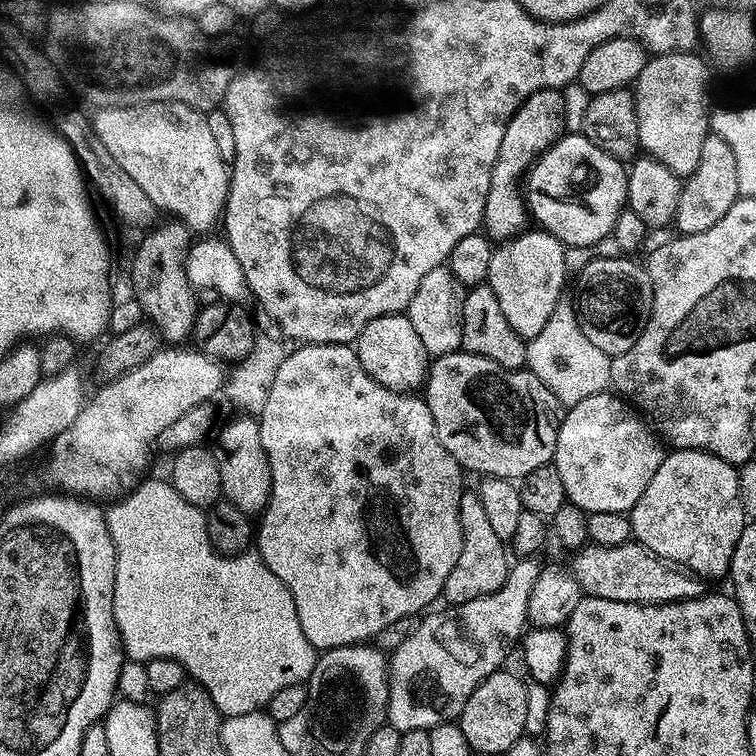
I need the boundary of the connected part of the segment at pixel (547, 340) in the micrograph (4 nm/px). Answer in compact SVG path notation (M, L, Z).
M560 299L558 306L554 306L554 314L550 314L546 321L546 327L533 340L527 341L527 345L527 371L534 373L562 406L582 402L582 398L590 398L611 385L610 357L598 350L598 346L594 346L594 342L590 342L586 334L582 334L575 307L567 299Z

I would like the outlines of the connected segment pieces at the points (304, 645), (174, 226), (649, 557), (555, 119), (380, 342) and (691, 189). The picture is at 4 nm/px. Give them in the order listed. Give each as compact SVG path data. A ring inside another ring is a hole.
M167 479L148 480L145 484L137 483L127 495L117 499L107 509L106 515L110 538L116 547L114 622L116 629L120 631L120 642L129 661L176 660L184 667L185 673L195 683L203 686L210 694L210 698L214 698L214 706L218 706L220 715L224 718L261 711L270 702L270 698L274 698L274 694L278 694L278 690L283 690L291 684L307 681L307 676L316 668L318 649L308 641L306 634L302 634L302 622L298 622L298 610L294 606L294 598L290 594L290 590L286 590L286 586L278 578L278 574L274 574L274 570L270 570L270 566L266 566L266 562L262 562L259 552L249 550L240 553L239 556L220 555L212 547L208 537L208 521L205 513L190 502L186 502L186 498L182 498L178 494L178 490L172 487Z
M179 222L161 223L151 229L148 236L136 248L132 256L131 295L142 306L145 317L155 328L159 339L176 346L193 335L196 327L197 293L186 274L186 262L190 247L190 233ZM189 239L189 240L188 240ZM196 295L196 296L195 296ZM152 319L152 320L151 320Z
M588 542L575 553L570 563L570 571L580 584L581 593L598 598L610 598L614 602L630 602L631 604L669 604L675 600L692 600L701 595L701 581L697 577L673 566L666 560L655 556L653 552L635 542L618 546L602 546Z
M558 88L538 90L522 102L522 106L510 118L502 134L502 146L498 146L498 158L490 178L490 194L486 194L483 231L493 241L503 242L520 235L530 224L530 213L522 191L522 181L536 159L565 135L564 93Z
M407 315L374 318L374 322L370 322L360 331L354 347L366 374L370 374L374 382L386 386L392 392L411 393L425 383L430 357L422 346L422 338L418 338L414 326L410 326Z
M710 134L706 142L702 142L698 167L680 185L675 231L689 236L702 230L710 230L714 222L726 218L726 210L730 210L730 206L734 206L734 202L739 199L741 195L738 190L738 162L734 162L734 150L728 145L726 138Z

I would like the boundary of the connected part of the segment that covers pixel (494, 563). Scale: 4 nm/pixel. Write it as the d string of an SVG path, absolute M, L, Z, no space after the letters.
M465 491L461 495L458 522L464 531L462 554L458 554L458 562L454 562L454 570L450 570L450 578L446 578L442 593L443 599L448 599L447 603L452 606L494 594L506 582L510 567L510 552L506 542L498 538L498 533L490 526L486 509L475 491Z

